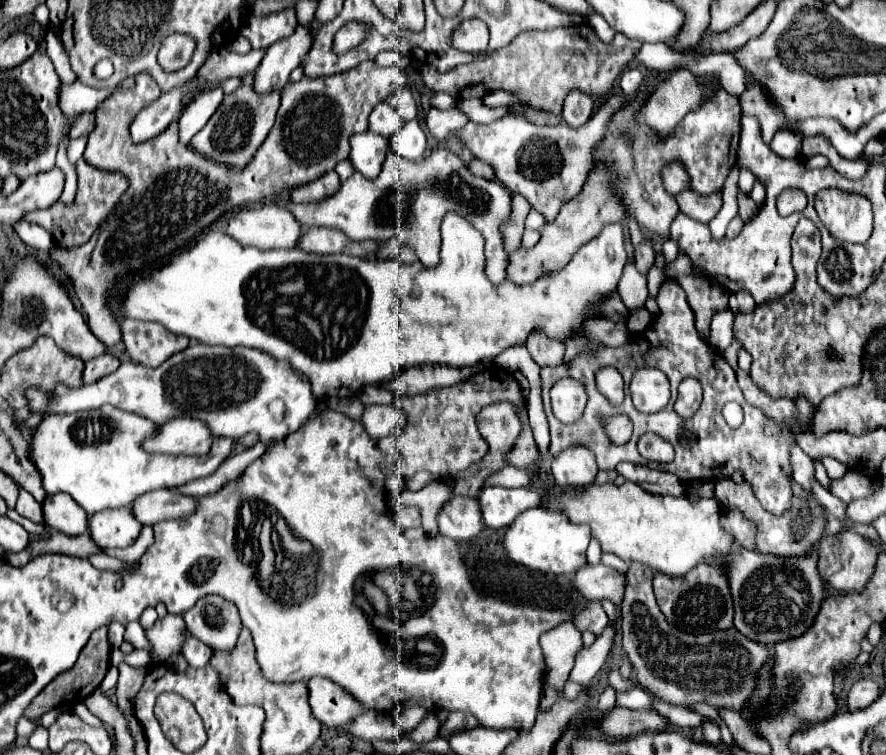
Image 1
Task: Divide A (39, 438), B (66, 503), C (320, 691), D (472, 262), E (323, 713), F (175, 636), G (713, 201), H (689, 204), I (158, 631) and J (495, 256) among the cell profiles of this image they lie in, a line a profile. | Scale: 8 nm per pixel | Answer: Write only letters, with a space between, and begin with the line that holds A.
A
B
C E
D
F I
G H
J

